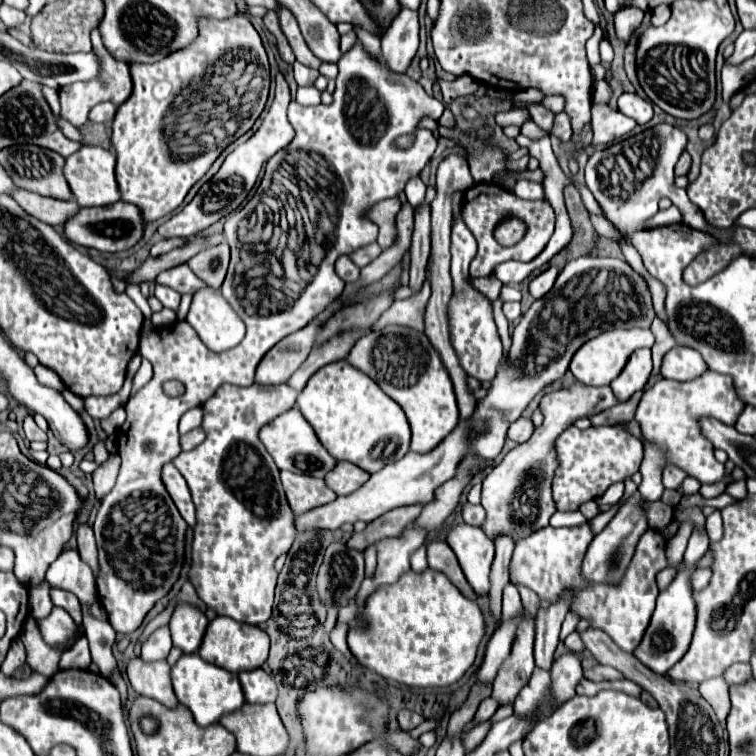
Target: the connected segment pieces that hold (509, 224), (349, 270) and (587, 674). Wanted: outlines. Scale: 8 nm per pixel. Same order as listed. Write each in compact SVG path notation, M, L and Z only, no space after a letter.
M505 220L495 230L497 242L499 244L505 244L505 246L517 244L523 234L525 234L525 224L523 222L517 222L517 220Z
M341 256L335 262L335 272L345 280L345 282L355 282L359 278L359 268L351 262L349 256Z
M593 666L589 670L583 670L583 678L591 680L591 682L601 682L601 680L621 680L623 674L619 670L613 670L611 666Z

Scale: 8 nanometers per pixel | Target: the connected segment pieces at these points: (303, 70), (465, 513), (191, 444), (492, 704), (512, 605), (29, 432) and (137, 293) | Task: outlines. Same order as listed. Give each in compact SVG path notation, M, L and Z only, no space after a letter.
M299 62L293 64L293 74L295 74L295 82L297 86L313 86L313 82L319 76L319 70L311 70L307 66L301 66Z
M465 502L463 508L461 508L461 516L467 524L471 526L481 526L483 520L485 520L485 510L481 506L475 506L475 504L469 504Z
M195 428L195 430L187 432L187 434L183 434L181 436L181 448L183 450L193 450L195 446L199 446L199 442L205 440L203 436L205 436L205 432L201 428Z
M489 697L484 699L477 709L474 720L477 722L477 724L479 724L480 722L484 722L490 719L498 709L498 707L498 702L493 698Z
M511 584L505 586L503 590L503 614L501 614L501 620L511 620L517 616L517 612L521 612L521 598L519 598L519 590L513 588Z
M25 416L23 422L23 431L28 441L47 441L47 434L41 430L35 423L33 416Z
M129 284L129 298L141 308L141 312L143 312L145 318L151 318L153 312L151 312L151 308L147 304L147 298L143 298L143 294L141 294L141 290L139 290L137 284Z

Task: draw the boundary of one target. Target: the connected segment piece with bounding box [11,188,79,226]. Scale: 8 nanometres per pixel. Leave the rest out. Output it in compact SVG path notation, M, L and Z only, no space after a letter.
M23 188L13 190L11 198L27 214L31 214L51 226L61 226L65 222L65 218L69 218L69 214L75 214L79 210L77 202L73 202L73 200L63 202L63 200L55 200L55 198L45 198L45 196L39 196L39 194L23 190Z

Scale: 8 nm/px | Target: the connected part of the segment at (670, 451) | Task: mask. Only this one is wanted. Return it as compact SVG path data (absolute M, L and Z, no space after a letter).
M705 370L695 380L689 382L677 382L677 380L665 380L659 378L653 386L649 386L643 392L643 398L637 406L635 420L641 426L643 436L643 462L641 462L641 476L643 482L639 484L639 492L649 502L655 502L663 494L661 474L665 466L677 466L689 476L697 478L701 484L713 484L723 480L725 466L719 464L713 456L713 444L701 434L699 420L701 418L715 418L723 424L735 426L739 414L743 412L745 402L737 396L733 378L725 374L717 374L713 370Z

